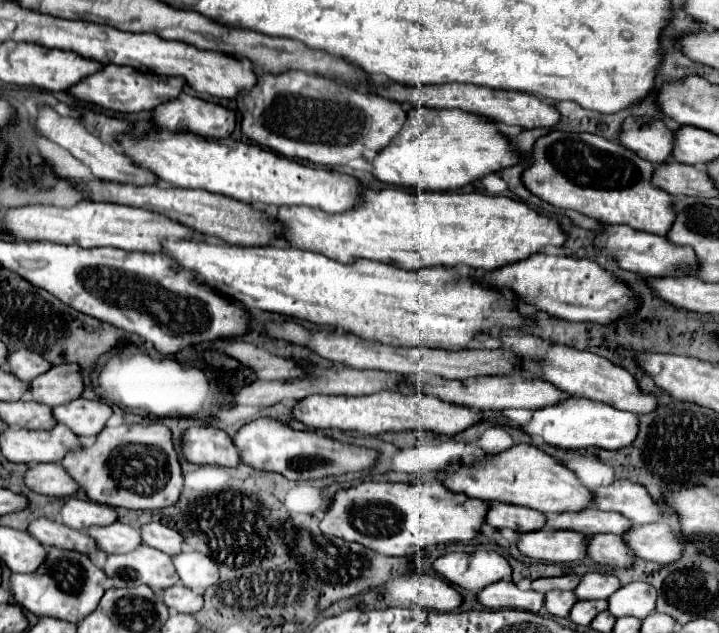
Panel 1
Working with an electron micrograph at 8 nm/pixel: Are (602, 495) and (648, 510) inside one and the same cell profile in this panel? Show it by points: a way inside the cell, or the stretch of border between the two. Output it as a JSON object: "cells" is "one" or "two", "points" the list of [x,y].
{"cells":"one","points":[[641,499]]}

